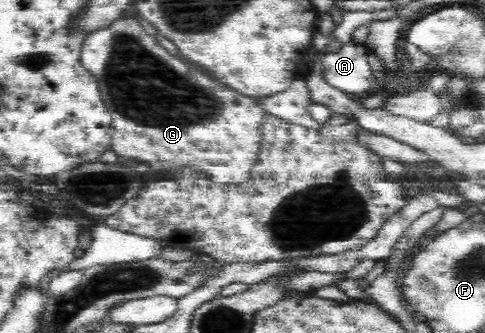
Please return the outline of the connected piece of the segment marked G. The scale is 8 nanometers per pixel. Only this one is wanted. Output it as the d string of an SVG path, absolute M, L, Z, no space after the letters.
M123 16L121 20L113 22L109 27L105 26L105 28L99 28L90 32L89 36L85 39L84 48L81 50L80 61L84 68L95 77L97 83L100 84L101 98L112 115L115 132L112 136L110 149L115 151L116 154L125 156L125 158L137 158L141 162L153 164L151 168L155 168L155 170L167 170L167 168L173 168L173 166L175 168L179 168L179 166L197 166L197 168L203 168L205 174L209 176L206 180L215 181L221 185L245 184L248 178L251 177L251 170L253 170L256 162L259 161L261 145L264 142L262 135L264 118L269 116L267 109L261 107L259 99L245 96L237 92L237 90L225 86L225 84L221 83L221 80L205 74L199 67L192 65L180 56L171 56L157 42L156 38L147 34L143 26L138 23L138 20L131 18L131 16Z

